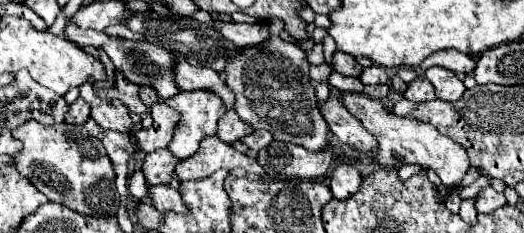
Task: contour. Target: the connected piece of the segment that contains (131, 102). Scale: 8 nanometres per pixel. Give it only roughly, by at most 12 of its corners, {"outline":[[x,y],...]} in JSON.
{"outline":[[115,70],[115,88],[109,98],[121,100],[135,114],[149,112],[139,88]]}

